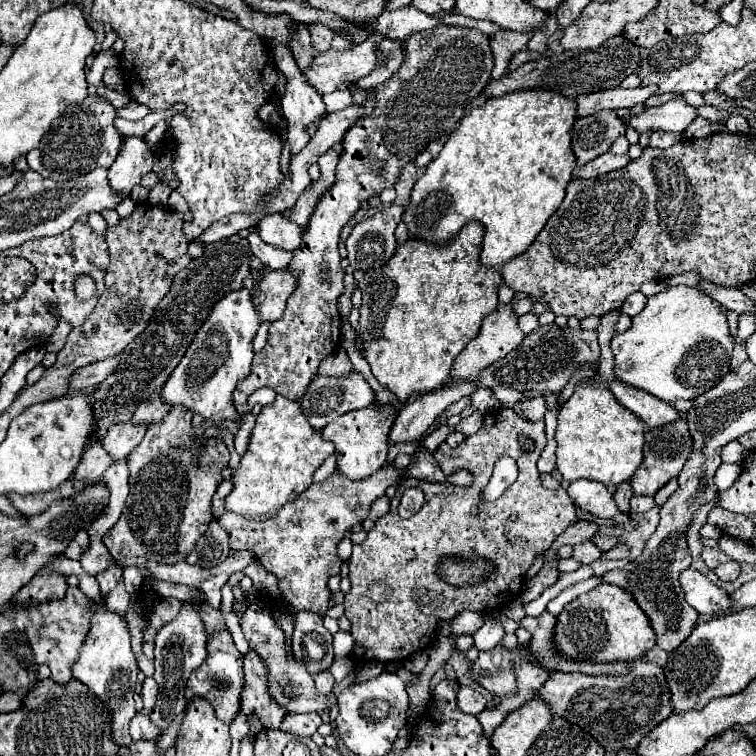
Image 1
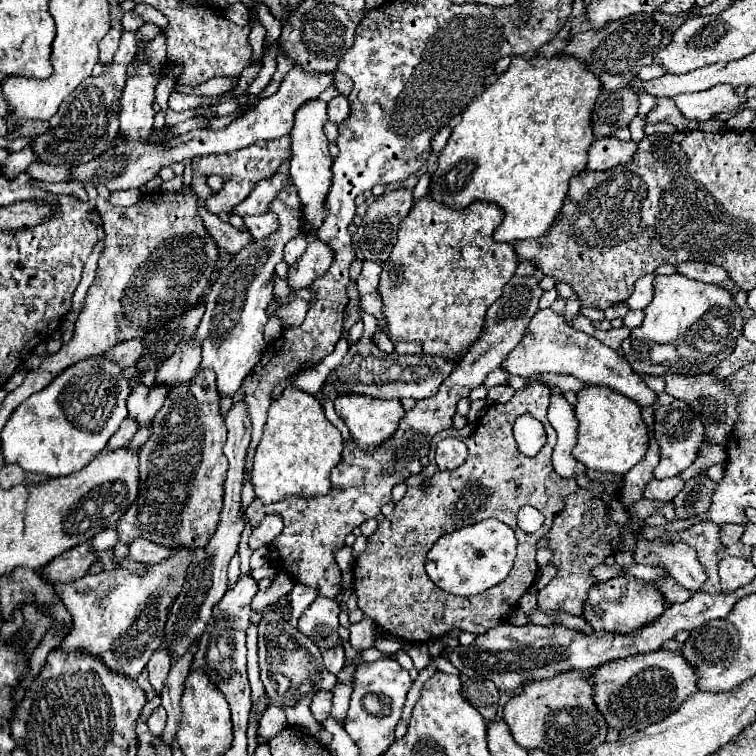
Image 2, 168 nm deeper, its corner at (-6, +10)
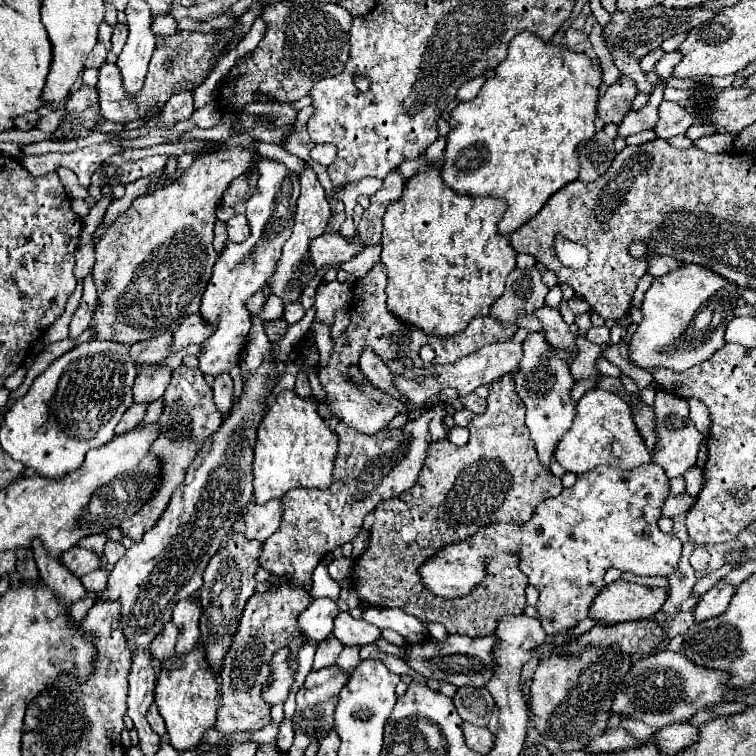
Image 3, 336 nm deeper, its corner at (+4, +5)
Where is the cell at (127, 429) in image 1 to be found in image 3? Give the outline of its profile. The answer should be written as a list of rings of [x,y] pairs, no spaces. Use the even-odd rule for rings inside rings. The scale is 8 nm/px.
[[[142,365],[138,369],[138,377],[134,383],[134,401],[152,403],[154,399],[164,395],[168,383],[170,383],[168,365]]]

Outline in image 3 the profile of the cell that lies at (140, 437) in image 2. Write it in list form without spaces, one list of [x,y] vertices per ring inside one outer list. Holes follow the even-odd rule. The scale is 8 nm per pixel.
[[[156,399],[156,401],[152,401],[150,405],[148,405],[148,411],[146,411],[146,417],[144,417],[144,425],[148,425],[148,423],[156,423],[158,419],[160,419],[160,415],[162,415],[162,399]]]

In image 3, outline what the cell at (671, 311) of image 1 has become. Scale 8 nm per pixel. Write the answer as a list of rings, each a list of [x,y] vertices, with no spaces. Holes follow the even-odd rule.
[[[682,263],[678,269],[656,277],[644,295],[644,319],[630,341],[630,361],[642,369],[670,367],[674,371],[706,361],[726,345],[724,329],[734,317],[738,297],[738,285],[696,263]]]

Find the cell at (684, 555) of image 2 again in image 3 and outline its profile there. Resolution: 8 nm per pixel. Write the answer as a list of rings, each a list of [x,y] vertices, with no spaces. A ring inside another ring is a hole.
[[[646,463],[636,469],[618,469],[608,465],[598,465],[588,473],[578,475],[576,483],[554,499],[544,499],[536,509],[530,521],[524,525],[512,523],[496,523],[482,527],[470,541],[450,545],[438,551],[434,559],[430,559],[422,569],[422,581],[432,593],[440,593],[440,597],[460,597],[470,591],[482,577],[484,571],[484,557],[494,553],[514,553],[520,557],[520,571],[526,573],[528,583],[534,585],[540,593],[538,599],[538,613],[540,623],[548,635],[564,635],[568,629],[576,627],[582,619],[590,615],[590,605],[594,597],[604,589],[604,573],[608,569],[620,569],[634,575],[646,577],[670,577],[678,567],[682,543],[672,533],[662,533],[658,529],[658,519],[662,517],[662,505],[670,495],[670,479],[666,471],[656,463]]]

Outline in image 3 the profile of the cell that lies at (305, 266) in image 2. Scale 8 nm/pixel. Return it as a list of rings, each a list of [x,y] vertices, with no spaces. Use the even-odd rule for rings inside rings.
[[[326,231],[324,235],[320,235],[318,239],[312,241],[310,257],[312,257],[316,269],[320,269],[324,265],[346,263],[352,257],[356,257],[362,249],[364,249],[364,245],[362,245],[362,241],[358,241],[358,237],[346,239],[340,233]]]

